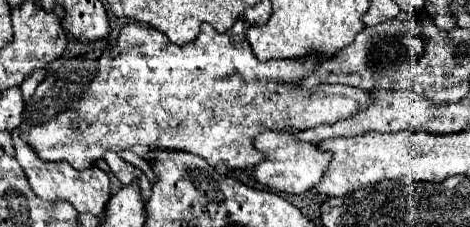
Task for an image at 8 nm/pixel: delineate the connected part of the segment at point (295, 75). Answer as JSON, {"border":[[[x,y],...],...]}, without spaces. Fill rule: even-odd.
{"border":[[[236,19],[234,25],[224,31],[224,33],[218,33],[212,25],[208,23],[202,23],[200,27],[200,33],[194,41],[186,43],[186,45],[176,45],[172,43],[162,31],[154,29],[154,27],[142,27],[138,23],[130,23],[126,27],[120,29],[120,35],[116,39],[116,43],[104,51],[104,49],[90,49],[88,53],[84,55],[76,55],[76,57],[68,57],[60,67],[56,67],[36,89],[36,95],[32,95],[32,99],[24,105],[24,113],[22,113],[22,123],[20,123],[20,131],[22,131],[22,139],[26,143],[30,143],[34,147],[34,151],[38,153],[40,159],[44,161],[68,161],[72,163],[74,169],[86,169],[86,167],[92,167],[96,159],[102,157],[100,151],[104,149],[112,149],[112,151],[120,151],[120,149],[130,149],[134,151],[138,157],[142,159],[150,159],[152,157],[152,151],[154,149],[184,149],[184,151],[190,151],[194,155],[202,155],[208,163],[216,165],[218,161],[224,161],[228,167],[232,169],[246,169],[246,167],[254,167],[258,165],[262,159],[264,159],[264,153],[262,151],[256,151],[254,147],[254,137],[262,131],[268,131],[268,129],[286,129],[286,127],[292,127],[292,129],[298,129],[298,131],[304,131],[304,129],[310,129],[310,127],[316,127],[316,125],[322,125],[322,123],[334,123],[334,121],[342,121],[342,119],[348,119],[350,115],[354,115],[356,111],[362,111],[364,107],[370,105],[372,97],[370,97],[370,91],[364,91],[364,89],[356,89],[356,87],[344,87],[344,85],[318,85],[314,89],[304,89],[300,87],[298,81],[302,81],[306,75],[310,75],[312,71],[316,71],[326,59],[322,59],[322,55],[318,53],[312,53],[312,55],[306,55],[306,57],[298,57],[298,59],[270,59],[270,61],[260,61],[254,51],[250,49],[250,43],[248,39],[244,37],[244,21],[242,19]]]}

